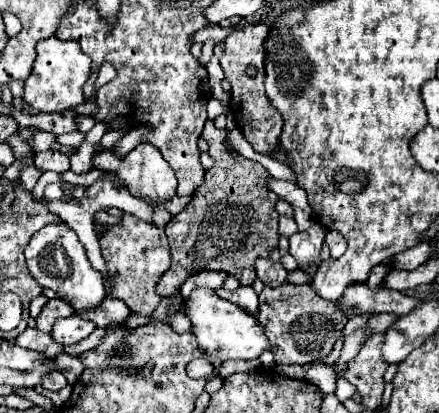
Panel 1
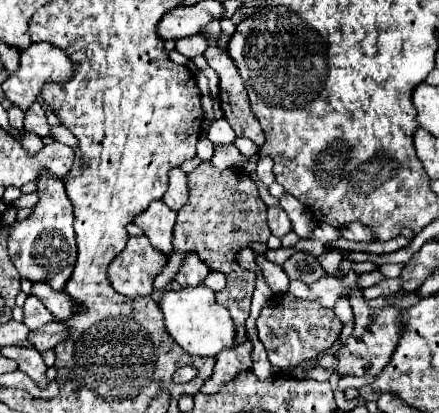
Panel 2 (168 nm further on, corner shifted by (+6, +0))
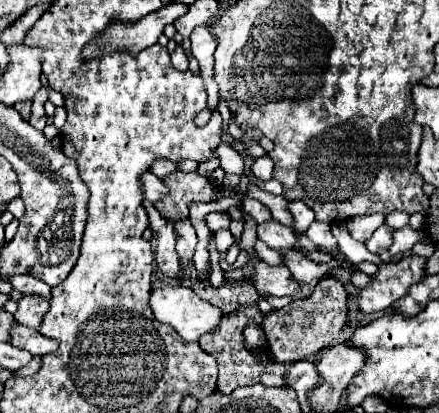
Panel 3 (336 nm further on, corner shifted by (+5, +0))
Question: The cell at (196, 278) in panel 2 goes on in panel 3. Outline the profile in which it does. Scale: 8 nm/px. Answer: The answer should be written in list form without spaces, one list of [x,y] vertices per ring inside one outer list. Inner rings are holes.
[[[169,219],[171,223],[175,223],[175,233],[177,233],[177,253],[179,257],[189,263],[191,257],[193,257],[193,249],[197,245],[197,235],[195,235],[195,229],[191,225],[189,219]]]

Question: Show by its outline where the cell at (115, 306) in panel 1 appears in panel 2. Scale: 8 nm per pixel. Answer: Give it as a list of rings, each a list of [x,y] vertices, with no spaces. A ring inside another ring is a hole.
[[[34,283],[32,293],[42,299],[42,303],[54,313],[54,317],[58,321],[72,319],[74,315],[80,313],[80,305],[78,303],[74,303],[66,293],[58,293],[58,291],[50,289],[50,285],[46,285],[46,283]]]

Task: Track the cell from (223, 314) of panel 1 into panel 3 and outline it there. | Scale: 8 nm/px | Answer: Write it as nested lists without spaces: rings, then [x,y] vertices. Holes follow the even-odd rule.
[[[167,285],[153,289],[149,297],[149,305],[157,321],[171,325],[185,341],[197,341],[201,335],[211,333],[221,321],[221,309],[203,301],[191,287],[183,287],[183,285]]]

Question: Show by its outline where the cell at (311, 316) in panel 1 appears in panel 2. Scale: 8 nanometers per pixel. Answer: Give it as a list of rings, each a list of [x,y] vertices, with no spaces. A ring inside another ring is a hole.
[[[284,293],[274,295],[266,303],[256,321],[256,329],[262,345],[266,347],[270,363],[280,369],[290,365],[312,365],[322,353],[326,353],[338,341],[342,323],[334,315],[334,311],[324,309],[314,301],[298,299],[292,293]]]

